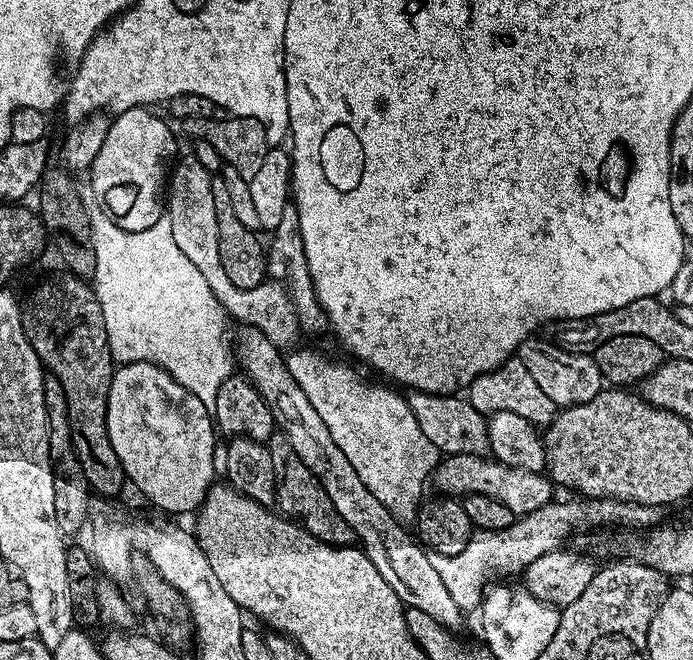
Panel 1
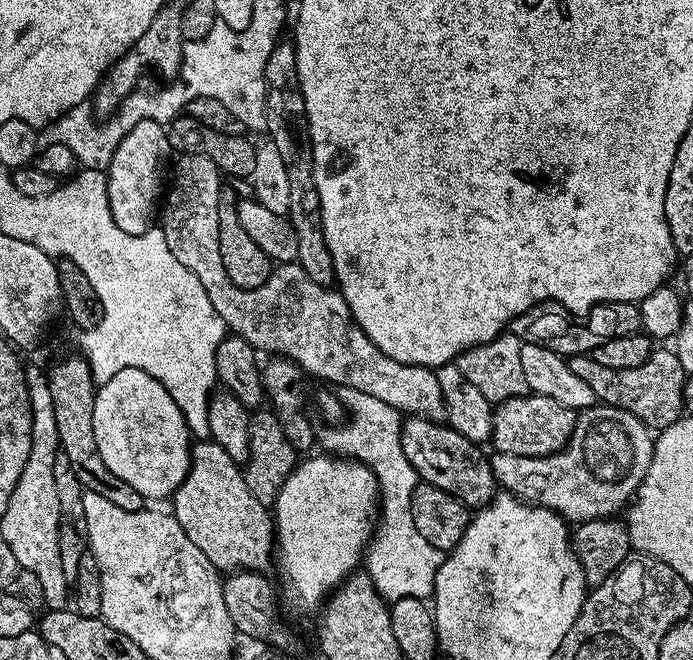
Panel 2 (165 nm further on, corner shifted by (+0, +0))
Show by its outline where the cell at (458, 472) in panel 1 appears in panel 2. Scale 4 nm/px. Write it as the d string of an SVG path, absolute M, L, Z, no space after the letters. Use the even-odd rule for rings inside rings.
M597 402L585 408L576 417L576 425L566 447L549 456L519 456L496 452L491 457L492 473L497 485L505 493L541 508L558 512L568 522L583 522L612 518L616 511L623 509L635 497L638 486L646 478L652 461L654 443L653 429L635 416L621 408Z

